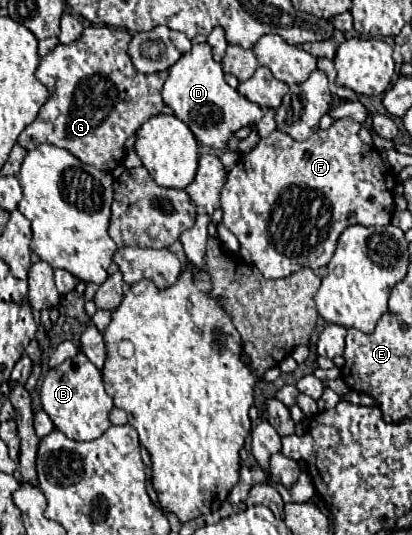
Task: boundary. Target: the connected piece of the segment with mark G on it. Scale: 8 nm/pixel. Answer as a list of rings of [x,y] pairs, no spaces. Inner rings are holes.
[[[88,26],[84,34],[72,44],[58,44],[52,52],[48,52],[36,70],[36,78],[48,88],[48,100],[40,108],[36,120],[22,130],[18,136],[18,144],[24,150],[34,150],[38,144],[52,144],[68,150],[80,162],[96,166],[102,172],[114,170],[124,160],[124,142],[152,116],[162,112],[162,84],[168,72],[156,72],[152,76],[136,74],[132,70],[132,62],[126,54],[130,32],[112,26]]]

